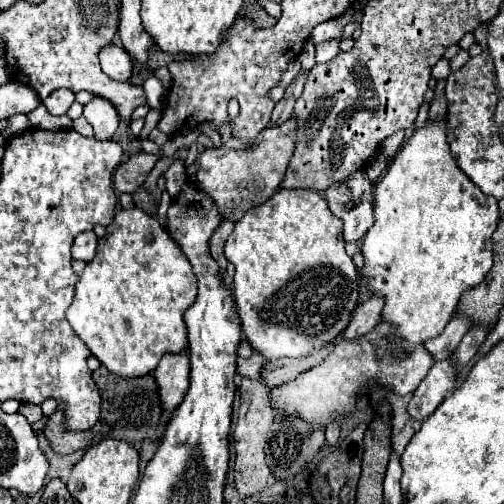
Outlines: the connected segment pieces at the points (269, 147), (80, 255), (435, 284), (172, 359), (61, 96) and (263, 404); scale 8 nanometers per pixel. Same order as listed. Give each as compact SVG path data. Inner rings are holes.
M291 118L277 128L265 128L261 132L261 144L257 146L223 150L223 152L219 152L219 148L205 148L195 160L199 168L197 184L201 186L201 190L207 190L207 194L213 198L221 220L235 222L249 208L261 206L277 192L283 180L283 168L287 168L293 150L295 150L295 120Z
M87 230L75 238L71 252L73 252L73 258L89 262L89 260L93 260L95 250L97 250L97 236L93 230Z
M445 120L425 124L407 138L399 154L391 160L387 172L375 186L375 224L367 230L361 246L363 268L359 274L365 276L371 294L385 300L381 320L393 326L391 340L399 338L397 348L393 348L397 356L407 356L425 340L441 334L453 318L461 294L481 284L493 262L491 236L499 224L497 200L483 194L459 170L451 156L445 130Z
M165 354L153 372L163 412L173 412L189 388L189 354Z
M55 90L51 92L45 100L43 100L43 106L55 114L55 116L61 116L69 110L69 106L75 102L75 94L71 90Z
M241 378L239 380L239 398L241 398L241 406L239 406L239 418L237 418L237 426L233 432L233 446L237 452L235 458L235 488L239 492L239 498L245 500L249 496L255 496L259 492L265 490L267 486L267 478L269 478L269 468L265 462L265 440L267 440L267 432L273 424L273 414L271 410L267 410L267 388L259 382L259 380L251 380L251 378Z

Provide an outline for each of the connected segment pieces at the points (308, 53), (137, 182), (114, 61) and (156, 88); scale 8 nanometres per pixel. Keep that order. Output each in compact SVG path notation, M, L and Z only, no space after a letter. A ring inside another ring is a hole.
M311 40L305 42L303 52L299 54L299 60L301 60L301 70L303 72L309 72L313 68L313 64L315 64L315 44Z
M137 152L127 158L127 162L119 164L113 174L113 186L117 192L135 192L153 170L157 156L147 152Z
M111 42L111 44L103 46L101 52L99 52L99 60L101 60L103 72L109 78L113 78L117 82L127 82L131 78L133 62L131 62L129 54L123 50L121 44Z
M152 74L144 81L142 86L147 96L147 104L151 108L161 109L167 94L161 82Z

